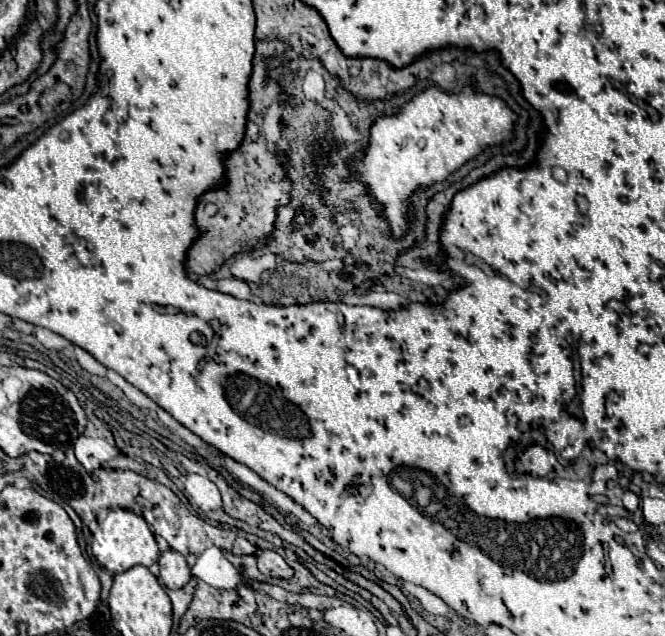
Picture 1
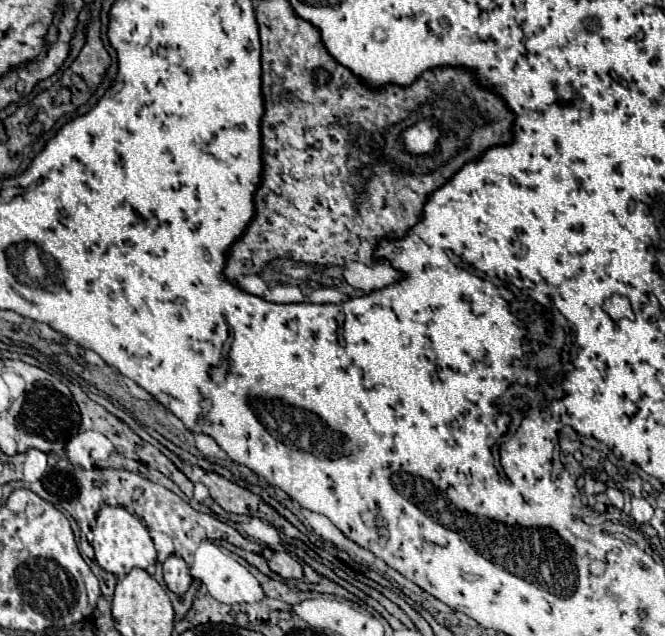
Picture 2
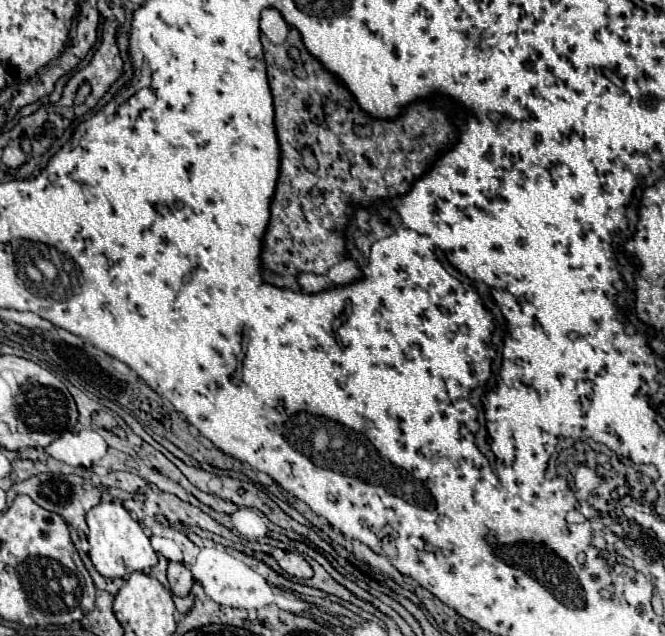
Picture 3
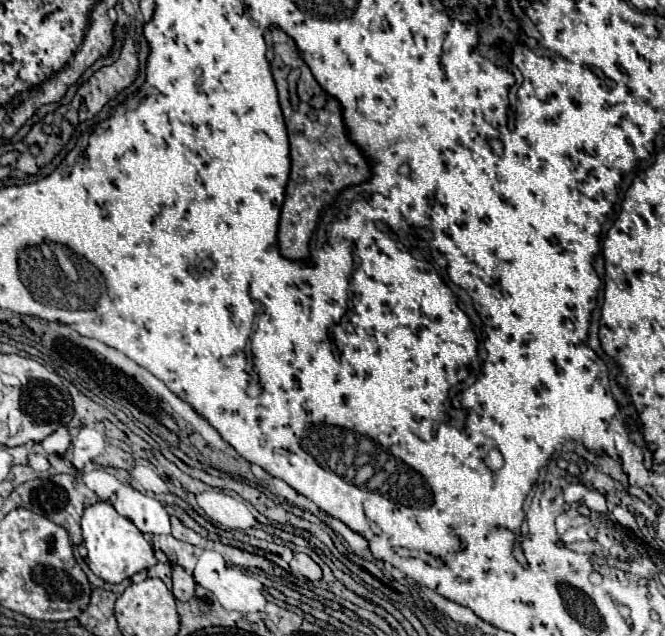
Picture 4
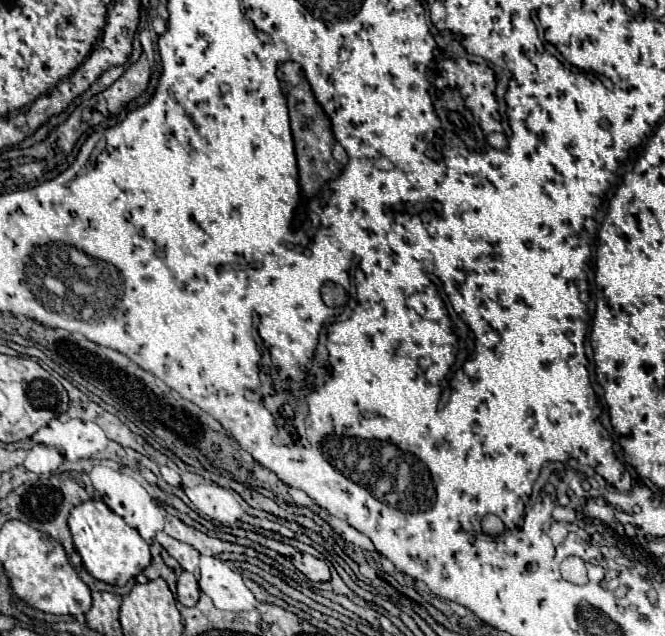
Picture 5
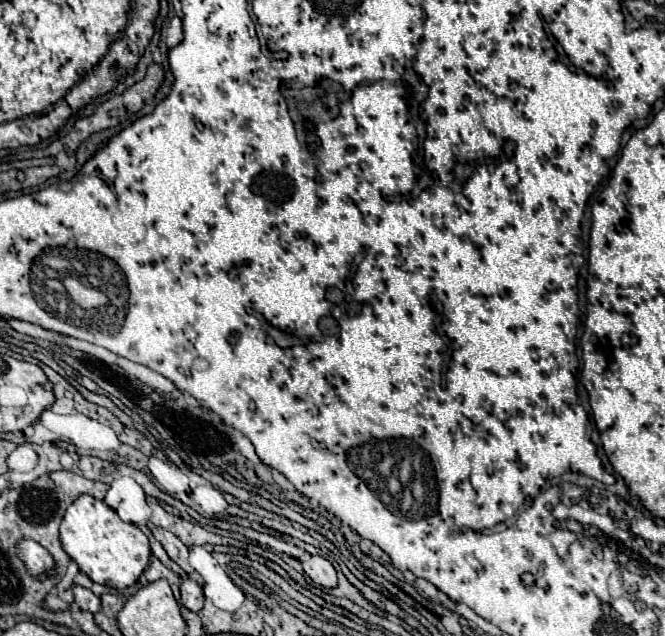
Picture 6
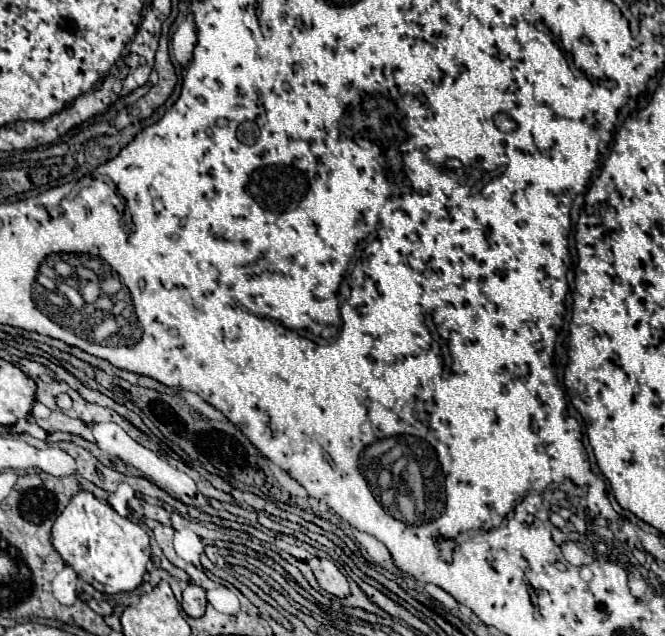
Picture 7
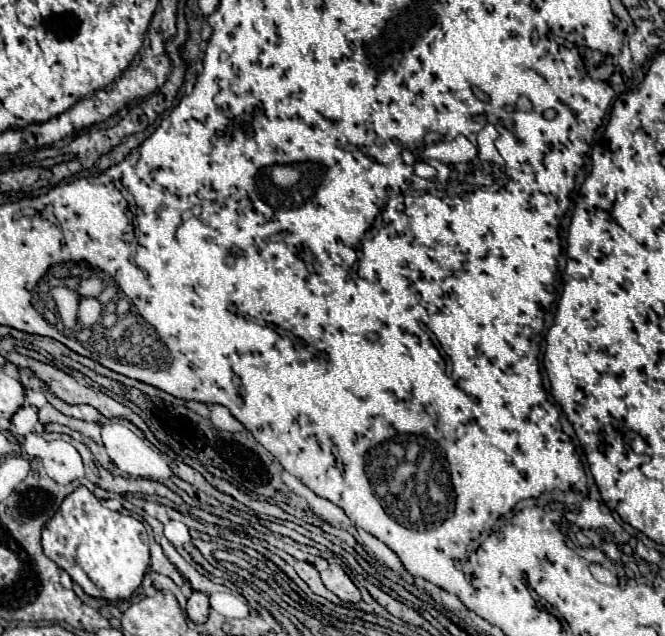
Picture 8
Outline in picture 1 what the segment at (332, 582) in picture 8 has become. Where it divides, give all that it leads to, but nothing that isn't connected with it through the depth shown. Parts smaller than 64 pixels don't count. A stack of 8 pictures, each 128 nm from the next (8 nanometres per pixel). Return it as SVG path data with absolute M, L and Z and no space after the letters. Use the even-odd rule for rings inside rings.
M258 550L256 552L256 562L258 562L258 570L266 576L272 578L292 578L294 570L284 562L284 558L280 554L276 554L274 550Z

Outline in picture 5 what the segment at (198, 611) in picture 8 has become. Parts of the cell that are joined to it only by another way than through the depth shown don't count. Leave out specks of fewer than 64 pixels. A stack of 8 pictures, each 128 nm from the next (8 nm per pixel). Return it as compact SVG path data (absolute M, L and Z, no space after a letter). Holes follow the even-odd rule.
M182 572L178 576L178 590L176 590L176 596L178 596L178 602L184 604L184 606L194 606L200 598L200 588L198 588L198 582L196 578L190 574L190 572Z

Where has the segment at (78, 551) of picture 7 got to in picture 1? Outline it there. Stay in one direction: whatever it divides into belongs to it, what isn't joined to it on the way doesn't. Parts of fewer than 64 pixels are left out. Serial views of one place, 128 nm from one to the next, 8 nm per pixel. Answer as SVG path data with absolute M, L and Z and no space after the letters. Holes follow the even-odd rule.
M112 510L108 512L106 520L100 524L100 528L96 530L94 534L94 540L92 540L92 552L96 556L96 560L110 572L118 574L118 572L124 572L136 564L142 564L142 566L152 566L158 556L160 556L160 550L158 550L158 544L154 540L154 534L150 532L146 520L142 516L136 516L128 510Z

